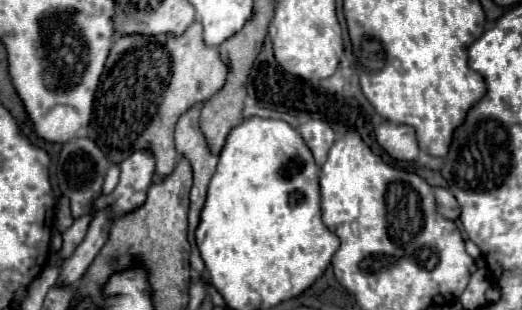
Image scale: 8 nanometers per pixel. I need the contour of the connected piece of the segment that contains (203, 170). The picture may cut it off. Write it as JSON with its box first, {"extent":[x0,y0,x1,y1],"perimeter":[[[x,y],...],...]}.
{"extent":[175,105,217,273],"perimeter":[[[201,105],[189,109],[185,115],[181,115],[181,119],[177,121],[177,127],[175,127],[175,149],[177,149],[177,155],[187,159],[193,167],[193,187],[191,187],[191,207],[189,207],[189,241],[193,245],[193,255],[191,255],[191,267],[197,271],[197,273],[203,273],[205,271],[205,265],[203,265],[203,259],[201,255],[197,253],[195,249],[195,229],[199,225],[199,217],[201,217],[201,209],[205,205],[205,195],[207,195],[207,185],[215,173],[215,167],[217,167],[217,157],[209,151],[207,147],[207,141],[203,137],[203,133],[199,131],[199,111],[201,111]]]}

